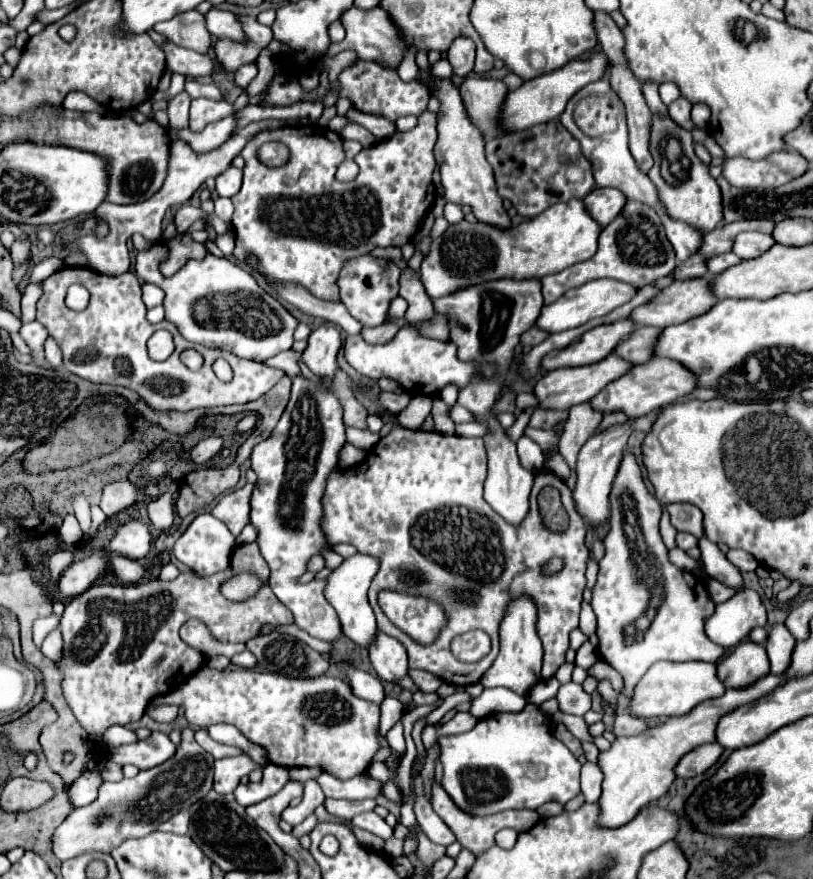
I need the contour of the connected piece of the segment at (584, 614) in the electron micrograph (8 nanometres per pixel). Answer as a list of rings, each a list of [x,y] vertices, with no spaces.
[[[583,602],[583,606],[581,606],[581,622],[579,622],[579,628],[581,628],[587,636],[595,634],[595,630],[597,630],[597,620],[595,620],[595,614],[593,614],[589,602]]]

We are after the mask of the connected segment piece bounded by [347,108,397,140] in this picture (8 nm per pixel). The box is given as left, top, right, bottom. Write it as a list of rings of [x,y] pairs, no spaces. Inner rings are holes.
[[[353,108],[347,112],[347,118],[355,124],[361,124],[363,128],[367,128],[377,140],[385,140],[389,136],[393,136],[397,132],[395,124],[391,120],[385,118],[377,118],[377,116],[367,116],[363,112],[355,112]]]

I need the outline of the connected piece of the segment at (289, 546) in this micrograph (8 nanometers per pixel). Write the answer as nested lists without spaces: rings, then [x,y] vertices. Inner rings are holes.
[[[295,376],[291,400],[289,400],[279,424],[275,426],[271,436],[267,440],[259,442],[251,452],[251,470],[257,474],[257,482],[255,482],[255,488],[251,494],[251,524],[257,530],[255,542],[259,544],[261,556],[265,558],[265,562],[269,564],[269,570],[271,570],[269,586],[275,592],[275,596],[293,612],[295,624],[299,628],[303,628],[305,632],[309,632],[311,636],[321,638],[325,642],[335,640],[341,634],[339,618],[337,618],[333,606],[323,596],[325,580],[313,580],[311,584],[303,586],[303,584],[297,584],[297,578],[305,572],[305,564],[313,554],[319,554],[321,548],[329,548],[329,544],[323,540],[323,534],[319,528],[321,496],[323,496],[323,488],[325,488],[325,478],[337,466],[337,452],[341,450],[343,444],[345,444],[345,428],[343,428],[343,408],[339,404],[339,400],[329,390],[319,388],[309,378]],[[287,508],[291,508],[289,518],[283,516],[283,510],[287,510]]]

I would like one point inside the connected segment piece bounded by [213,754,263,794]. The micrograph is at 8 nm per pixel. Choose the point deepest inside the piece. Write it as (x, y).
(228, 771)

